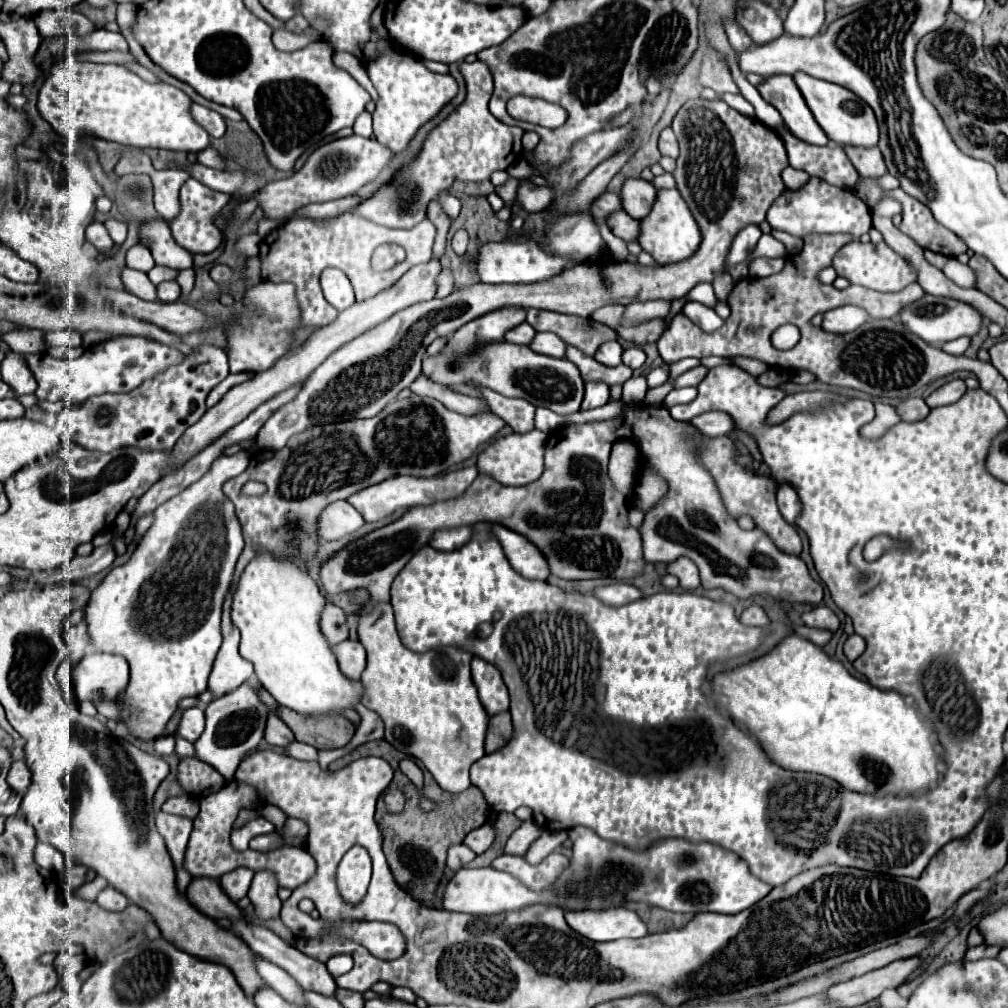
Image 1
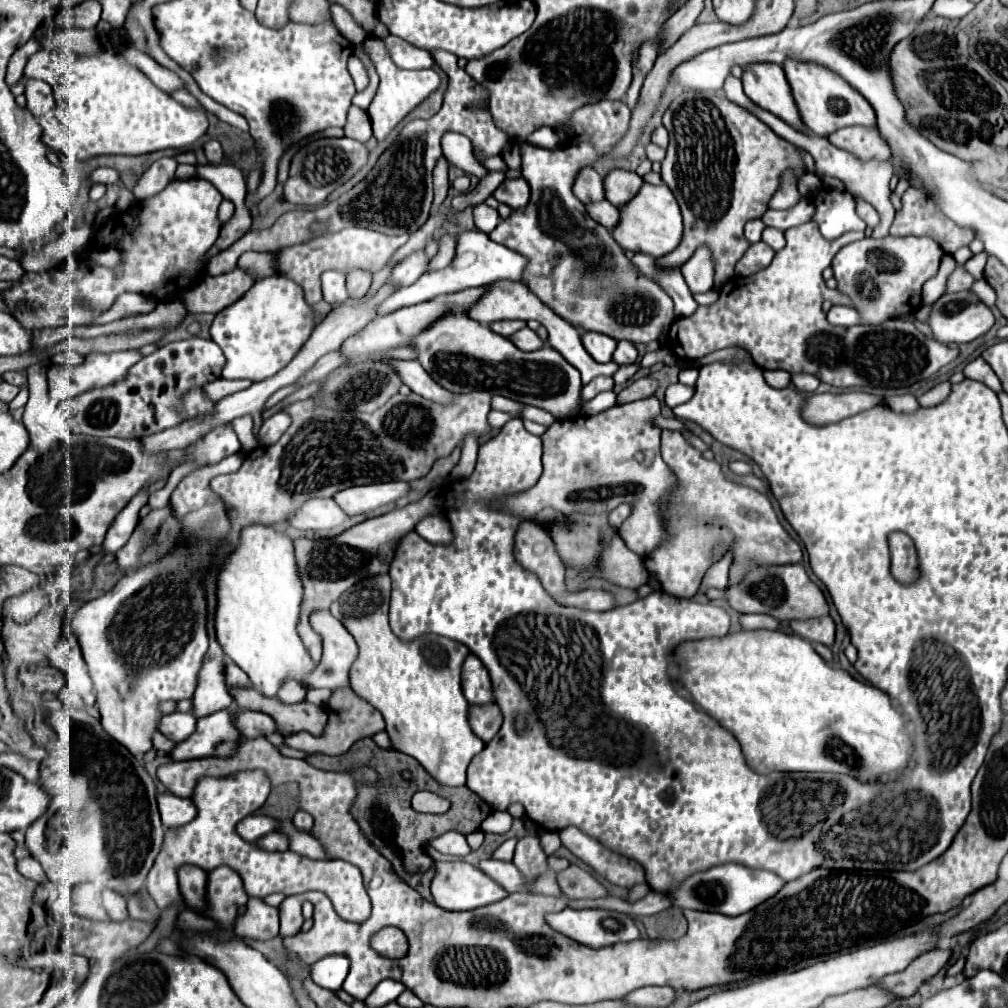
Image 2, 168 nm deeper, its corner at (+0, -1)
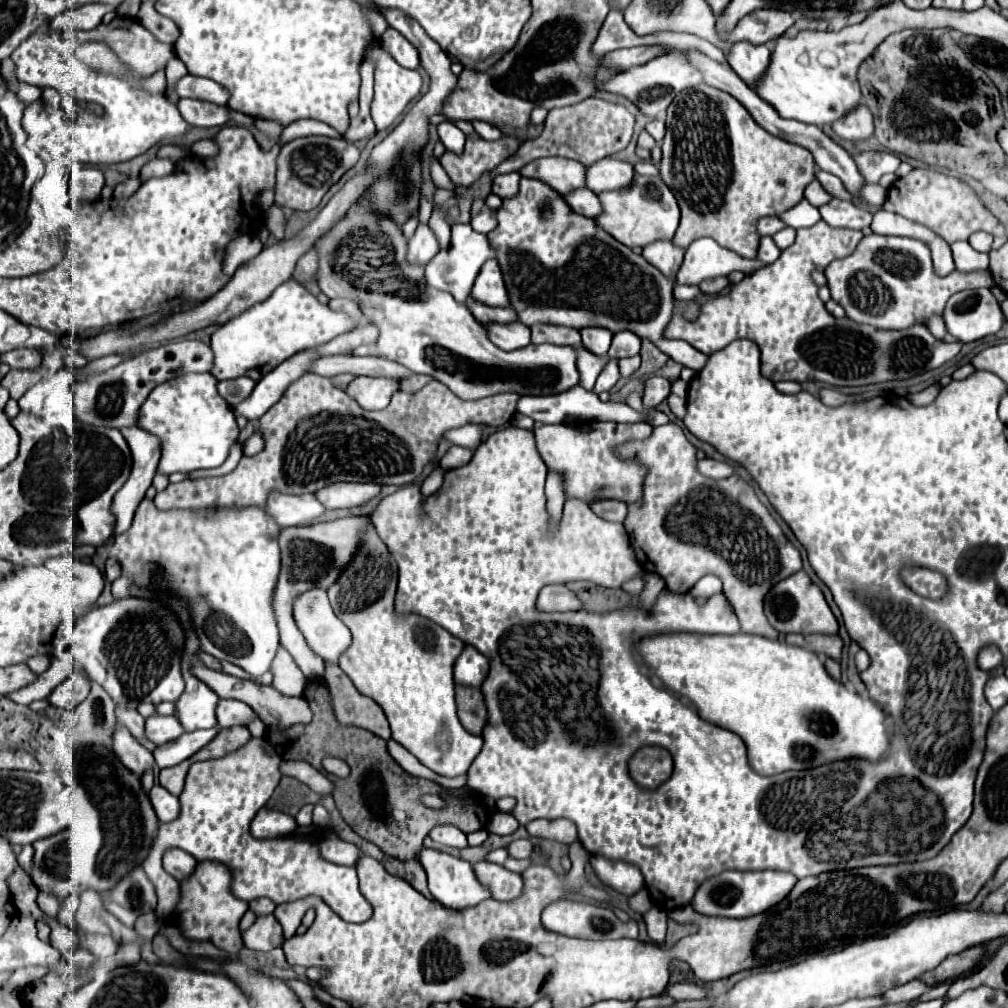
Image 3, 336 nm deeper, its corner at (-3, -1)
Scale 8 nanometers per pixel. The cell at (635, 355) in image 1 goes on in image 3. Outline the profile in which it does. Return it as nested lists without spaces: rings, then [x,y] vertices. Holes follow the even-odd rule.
[[[621,330],[613,334],[613,342],[609,348],[609,358],[627,358],[627,356],[635,356],[639,354],[641,348],[641,340],[637,338],[637,334],[631,334],[629,330]]]

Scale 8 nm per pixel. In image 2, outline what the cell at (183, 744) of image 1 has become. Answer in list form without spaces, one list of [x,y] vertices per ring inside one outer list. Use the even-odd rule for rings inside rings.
[[[156,732],[156,738],[154,738],[152,742],[154,742],[154,746],[156,746],[158,750],[162,750],[162,752],[166,752],[166,754],[170,754],[170,752],[174,750],[174,746],[176,746],[176,742],[172,742],[170,738],[166,738],[166,736],[160,734],[160,732]]]

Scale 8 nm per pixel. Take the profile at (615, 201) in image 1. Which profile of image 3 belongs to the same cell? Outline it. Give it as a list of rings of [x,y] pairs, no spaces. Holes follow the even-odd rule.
[[[539,158],[519,170],[525,178],[537,178],[559,194],[585,186],[585,166],[567,158]]]

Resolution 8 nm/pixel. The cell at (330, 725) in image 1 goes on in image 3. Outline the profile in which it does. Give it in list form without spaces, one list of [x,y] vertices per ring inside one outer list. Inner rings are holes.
[[[195,662],[191,666],[191,674],[195,678],[199,678],[201,682],[205,682],[219,698],[235,698],[235,700],[241,700],[245,702],[247,706],[251,706],[255,710],[255,714],[267,724],[267,726],[273,726],[273,728],[289,728],[293,724],[307,724],[311,722],[313,714],[311,714],[311,708],[307,706],[307,700],[303,696],[299,698],[289,698],[289,696],[283,696],[279,690],[275,690],[273,686],[261,686],[261,684],[255,684],[251,680],[241,680],[241,678],[235,678],[235,676],[229,676],[225,672],[219,672],[219,670],[211,670],[211,668],[205,668],[205,664],[201,662]]]

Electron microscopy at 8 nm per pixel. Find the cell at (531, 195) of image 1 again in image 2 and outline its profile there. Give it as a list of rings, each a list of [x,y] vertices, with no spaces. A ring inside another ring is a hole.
[[[524,178],[516,180],[504,180],[492,194],[500,204],[508,204],[514,210],[524,208],[530,202],[530,186],[524,182]]]

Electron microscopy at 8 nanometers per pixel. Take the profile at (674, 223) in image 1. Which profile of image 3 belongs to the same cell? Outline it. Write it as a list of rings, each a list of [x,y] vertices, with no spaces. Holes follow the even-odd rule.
[[[635,174],[633,182],[621,190],[607,190],[597,194],[603,206],[601,214],[595,218],[595,224],[611,234],[621,244],[633,246],[647,246],[655,240],[673,238],[679,226],[679,206],[673,192],[661,180],[661,176],[641,176]]]

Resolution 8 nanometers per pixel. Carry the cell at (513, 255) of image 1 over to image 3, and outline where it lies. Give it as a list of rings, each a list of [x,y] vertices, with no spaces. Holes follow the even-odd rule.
[[[451,224],[451,246],[447,250],[439,250],[435,258],[425,266],[427,284],[435,290],[449,292],[457,302],[465,302],[471,294],[473,282],[487,258],[495,258],[495,250],[489,246],[487,236],[475,232],[469,224]]]

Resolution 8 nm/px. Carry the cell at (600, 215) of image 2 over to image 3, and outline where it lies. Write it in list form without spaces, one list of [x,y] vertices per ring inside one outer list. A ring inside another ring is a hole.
[[[579,188],[579,190],[573,190],[571,194],[565,194],[563,200],[567,202],[567,206],[581,214],[581,216],[587,216],[587,218],[595,218],[599,212],[601,212],[601,204],[599,204],[599,198],[587,190],[587,188]]]

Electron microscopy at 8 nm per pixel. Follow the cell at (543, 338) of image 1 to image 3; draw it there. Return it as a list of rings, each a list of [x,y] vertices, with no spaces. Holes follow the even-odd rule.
[[[491,322],[481,326],[485,328],[489,340],[503,350],[517,350],[531,344],[531,330],[521,322],[509,322],[509,324]]]

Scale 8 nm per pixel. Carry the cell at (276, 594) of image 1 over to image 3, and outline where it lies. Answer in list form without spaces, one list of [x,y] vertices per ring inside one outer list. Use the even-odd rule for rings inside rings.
[[[143,498],[135,512],[131,528],[109,540],[107,552],[121,564],[123,574],[139,586],[161,590],[163,580],[169,590],[187,602],[193,630],[199,638],[199,650],[241,666],[251,676],[259,678],[267,672],[279,644],[279,630],[271,610],[271,594],[279,576],[279,526],[271,522],[265,510],[257,506],[245,508],[213,508],[213,510],[159,510],[153,500]]]

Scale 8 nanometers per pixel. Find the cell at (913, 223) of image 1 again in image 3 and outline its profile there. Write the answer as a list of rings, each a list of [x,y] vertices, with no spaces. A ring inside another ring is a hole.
[[[911,170],[907,176],[897,178],[887,190],[887,200],[883,204],[887,212],[899,214],[907,220],[919,222],[939,234],[947,244],[957,240],[967,240],[973,232],[989,232],[997,228],[999,220],[983,206],[979,196],[971,186],[955,176],[945,176],[935,170]]]

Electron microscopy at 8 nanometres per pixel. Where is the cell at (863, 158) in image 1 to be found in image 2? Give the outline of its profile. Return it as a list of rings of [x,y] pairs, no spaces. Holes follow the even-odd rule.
[[[852,126],[844,130],[836,130],[836,134],[830,134],[828,140],[850,154],[854,154],[858,160],[888,160],[888,144],[880,138],[878,130],[864,130],[864,126]]]

